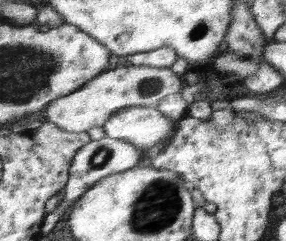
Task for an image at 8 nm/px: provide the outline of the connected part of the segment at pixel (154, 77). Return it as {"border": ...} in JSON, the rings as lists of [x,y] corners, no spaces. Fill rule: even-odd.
{"border":[[[113,66],[80,90],[54,100],[45,110],[47,121],[54,122],[68,132],[88,132],[106,127],[109,120],[130,107],[156,107],[165,96],[180,92],[182,80],[170,68],[148,66]]]}

